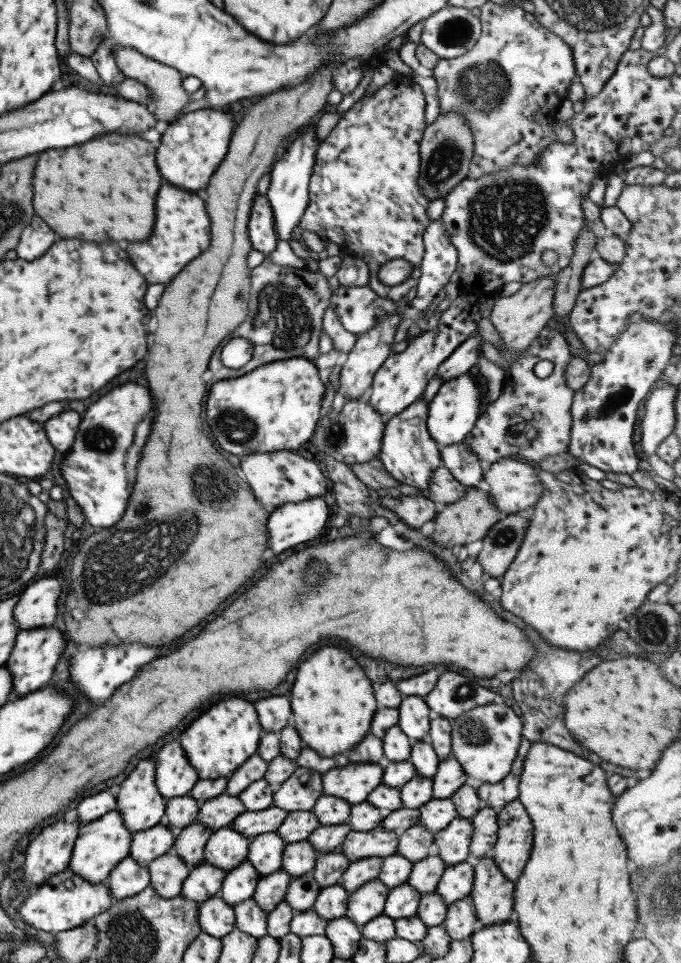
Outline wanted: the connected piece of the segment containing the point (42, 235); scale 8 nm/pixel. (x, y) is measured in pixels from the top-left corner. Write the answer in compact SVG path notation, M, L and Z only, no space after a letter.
M32 216L29 224L23 228L17 239L14 248L16 258L31 262L31 260L39 258L53 242L55 242L55 234L51 232L51 228L47 224L43 224L41 218Z

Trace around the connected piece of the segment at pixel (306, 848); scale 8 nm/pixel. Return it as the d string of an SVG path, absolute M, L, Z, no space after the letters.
M307 839L286 844L281 855L281 867L295 878L309 873L315 865L315 850L309 846Z

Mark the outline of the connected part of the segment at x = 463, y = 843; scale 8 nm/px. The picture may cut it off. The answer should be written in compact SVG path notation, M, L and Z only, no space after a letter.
M453 818L443 830L434 834L433 852L446 866L469 861L472 831L467 819Z

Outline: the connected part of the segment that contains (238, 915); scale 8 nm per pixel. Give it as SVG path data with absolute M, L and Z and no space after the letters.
M252 897L246 898L233 906L234 928L239 932L245 932L253 938L261 938L266 935L266 912L257 906Z

